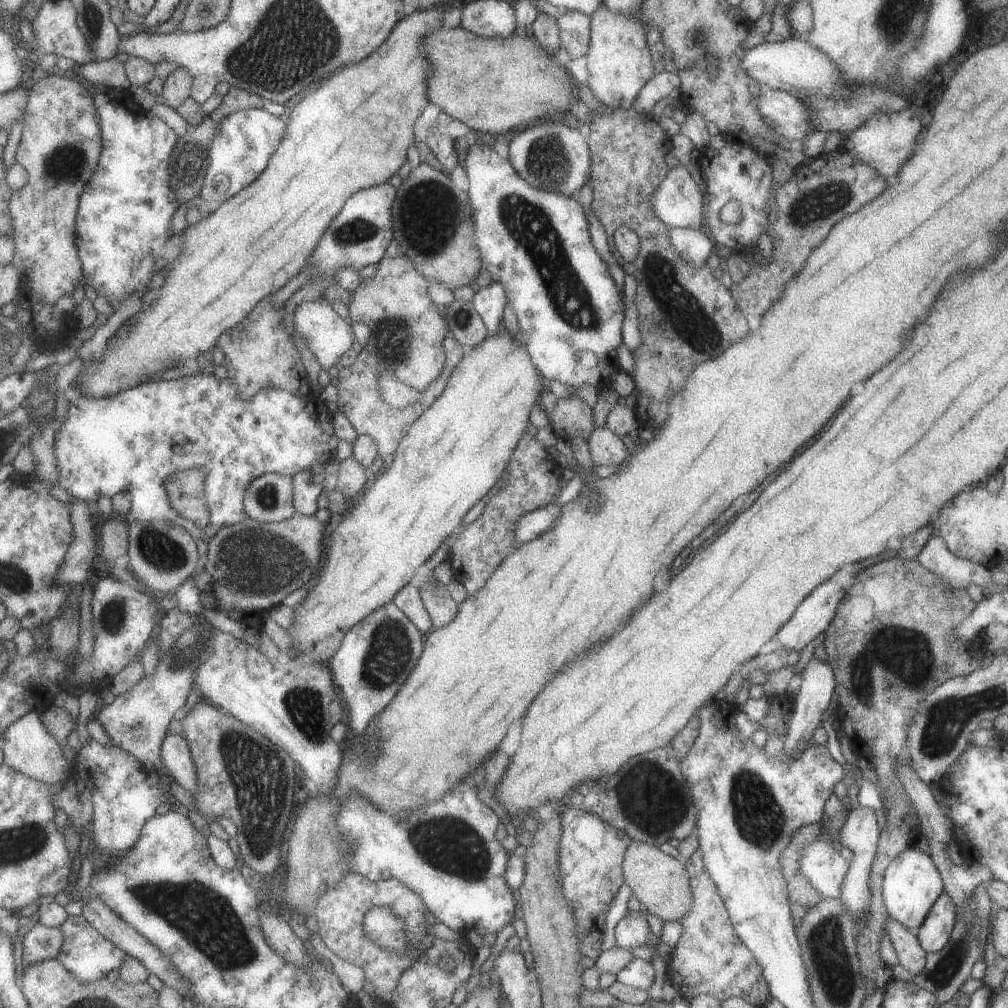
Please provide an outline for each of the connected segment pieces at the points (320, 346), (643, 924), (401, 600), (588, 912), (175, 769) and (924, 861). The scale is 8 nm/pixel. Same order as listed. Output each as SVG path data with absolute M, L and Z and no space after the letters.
M317 299L315 301L303 301L297 306L295 317L293 320L296 322L296 330L305 339L307 347L315 357L322 368L326 370L331 366L337 366L341 356L353 346L355 342L355 334L349 318L343 318L333 306L325 299Z
M628 911L615 925L614 937L616 940L615 946L625 950L632 950L636 946L645 945L647 940L651 938L645 912Z
M405 586L393 601L417 625L423 636L428 636L435 629L434 619L431 618L425 606L422 592L417 587Z
M570 807L562 817L563 838L561 841L562 887L567 901L576 910L578 931L582 938L581 950L585 957L596 959L601 952L601 939L603 938L605 914L613 896L619 890L625 879L622 877L622 862L625 860L626 849L632 839L622 830L617 830L610 823L598 817L598 813L587 812Z
M168 734L162 746L162 755L164 766L174 780L193 796L200 792L200 782L198 768L187 741L183 736Z
M916 846L902 850L891 859L882 878L882 901L891 919L899 921L905 928L919 928L930 906L943 891L942 880L931 857Z

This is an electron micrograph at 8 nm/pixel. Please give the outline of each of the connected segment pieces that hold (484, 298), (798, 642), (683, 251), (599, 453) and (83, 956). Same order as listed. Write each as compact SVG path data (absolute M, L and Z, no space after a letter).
M493 282L481 288L471 302L488 326L489 335L501 330L505 306L510 302L507 287L502 282Z
M829 578L816 586L795 609L793 616L774 634L778 647L784 649L801 651L801 648L813 640L819 641L828 624L833 620L841 599L845 596L844 590L839 582Z
M670 227L668 239L679 256L696 267L706 266L705 260L716 248L703 232L689 227Z
M600 424L593 429L587 441L592 464L619 466L629 456L621 439L604 425Z
M71 915L61 926L65 933L64 947L59 959L81 982L95 982L111 970L120 970L129 956L121 947L101 934L84 915Z

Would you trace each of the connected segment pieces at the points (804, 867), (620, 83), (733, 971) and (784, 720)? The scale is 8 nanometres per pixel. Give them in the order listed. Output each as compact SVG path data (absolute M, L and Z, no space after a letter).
M822 828L824 836L807 843L799 859L800 873L822 898L837 899L850 862L838 853L838 834L833 837Z
M601 5L590 14L590 43L585 56L586 83L597 102L613 109L629 109L643 85L654 75L645 41L645 23Z
M699 849L693 852L689 858L686 858L684 867L689 877L692 903L690 909L677 921L682 931L676 945L672 948L671 958L667 962L669 983L676 989L677 993L687 1000L703 993L711 995L719 1001L729 997L739 997L753 1006L761 1006L770 997L767 983L751 951L735 934L726 906L719 896L715 883L706 871Z
M787 692L780 695L765 695L768 702L767 712L757 722L757 727L764 727L767 738L782 737L786 734L786 726L794 713L791 696Z

